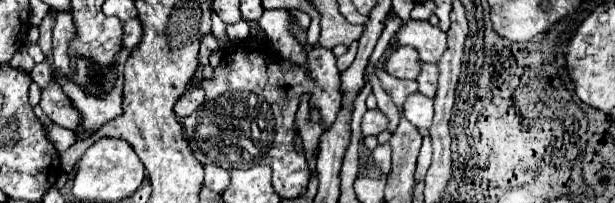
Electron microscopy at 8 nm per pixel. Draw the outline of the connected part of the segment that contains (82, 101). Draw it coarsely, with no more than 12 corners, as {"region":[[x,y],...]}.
{"region":[[53,66],[53,78],[79,108],[83,134],[91,134],[121,110],[123,74],[117,86],[95,98],[65,80]]}

